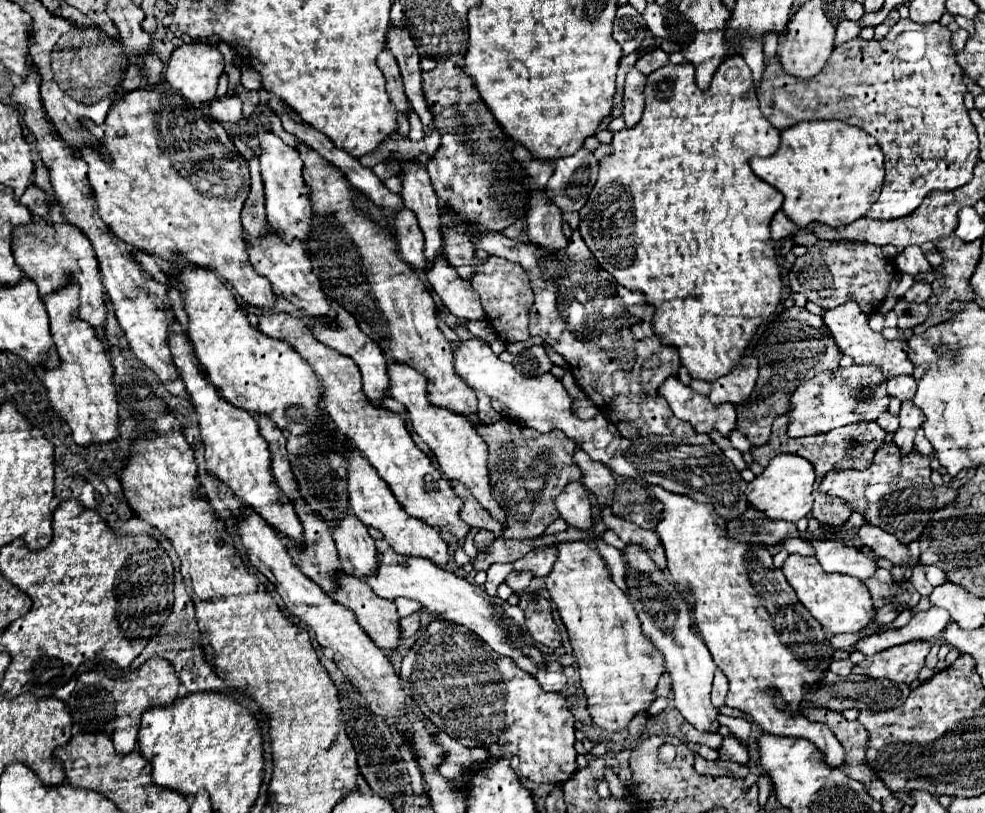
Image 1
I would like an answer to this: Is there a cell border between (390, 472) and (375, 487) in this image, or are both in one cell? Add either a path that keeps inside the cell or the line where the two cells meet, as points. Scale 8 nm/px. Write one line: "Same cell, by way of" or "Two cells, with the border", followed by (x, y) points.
Two cells, with the border (370, 465), (372, 465), (373, 470), (376, 470), (380, 479), (386, 482), (394, 497)

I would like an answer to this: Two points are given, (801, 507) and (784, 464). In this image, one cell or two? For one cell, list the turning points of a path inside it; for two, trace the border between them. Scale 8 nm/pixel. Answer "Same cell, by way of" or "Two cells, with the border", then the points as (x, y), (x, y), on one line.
Same cell, by way of (797, 496)

